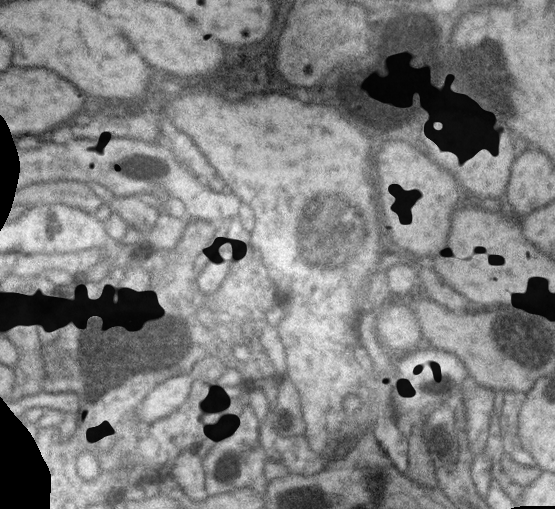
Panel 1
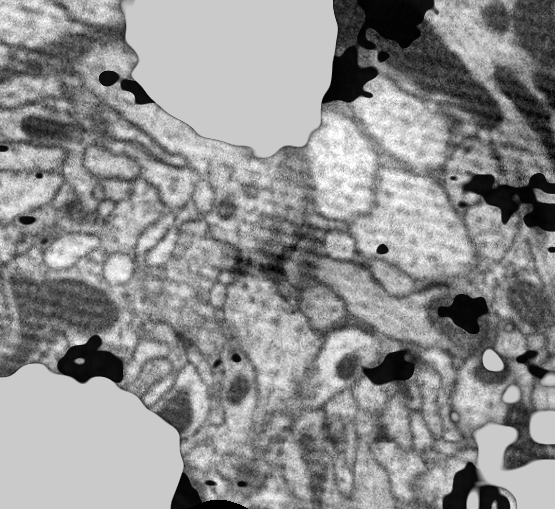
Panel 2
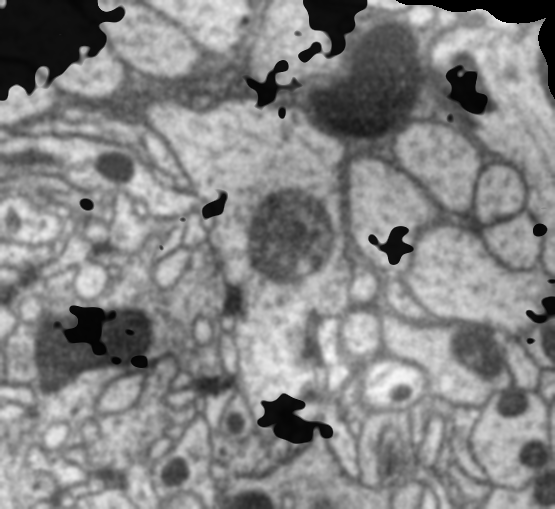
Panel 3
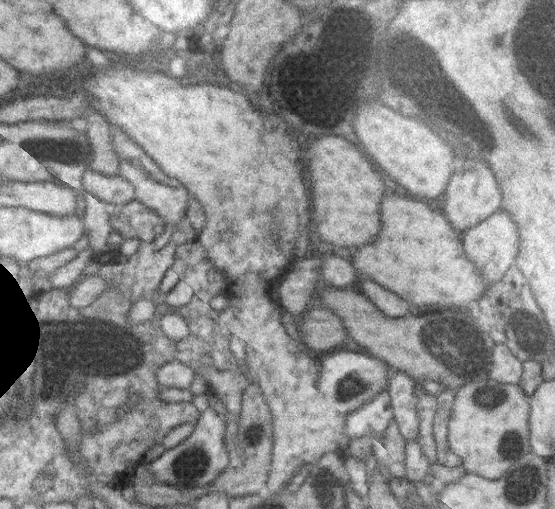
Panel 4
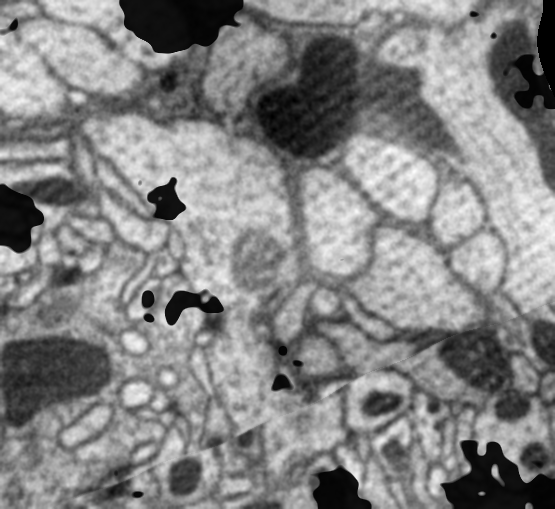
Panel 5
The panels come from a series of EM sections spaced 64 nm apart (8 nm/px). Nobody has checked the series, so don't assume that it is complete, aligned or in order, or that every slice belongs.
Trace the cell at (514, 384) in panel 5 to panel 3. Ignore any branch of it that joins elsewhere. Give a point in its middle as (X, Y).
(453, 276)

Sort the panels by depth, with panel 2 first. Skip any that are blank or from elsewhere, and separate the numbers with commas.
2, 4, 5, 1, 3

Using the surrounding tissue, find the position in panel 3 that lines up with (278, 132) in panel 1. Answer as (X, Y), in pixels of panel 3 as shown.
(242, 135)

